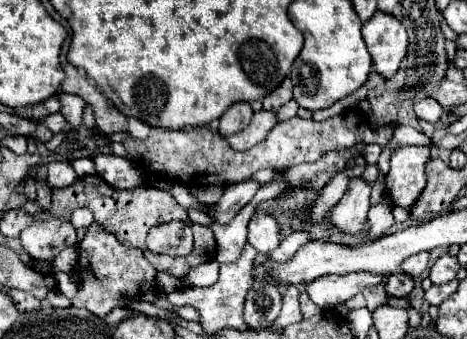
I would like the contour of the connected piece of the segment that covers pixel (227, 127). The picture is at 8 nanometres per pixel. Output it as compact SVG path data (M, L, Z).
M236 102L232 104L220 118L220 134L222 136L232 136L240 130L244 130L248 124L250 124L250 118L252 118L254 110L250 108L250 104L246 102Z

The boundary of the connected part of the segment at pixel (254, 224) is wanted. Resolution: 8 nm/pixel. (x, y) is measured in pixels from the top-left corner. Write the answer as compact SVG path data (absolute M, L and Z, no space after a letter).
M256 212L248 222L248 244L258 252L272 252L280 244L280 224L276 218Z

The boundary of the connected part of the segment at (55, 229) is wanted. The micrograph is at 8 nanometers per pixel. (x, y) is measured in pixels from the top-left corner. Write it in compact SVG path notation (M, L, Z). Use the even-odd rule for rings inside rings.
M42 208L40 214L34 214L32 226L20 232L20 242L30 258L42 262L50 262L62 248L78 244L72 222L50 218L46 214L46 208ZM44 216L48 220L44 220Z

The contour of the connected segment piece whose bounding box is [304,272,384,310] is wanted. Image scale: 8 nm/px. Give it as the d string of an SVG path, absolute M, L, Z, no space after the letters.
M330 274L324 278L316 278L314 282L304 284L304 290L308 292L310 300L314 304L318 304L320 308L330 308L330 304L340 304L350 300L352 296L356 296L362 288L368 286L376 286L384 282L384 276L376 276L376 274Z

